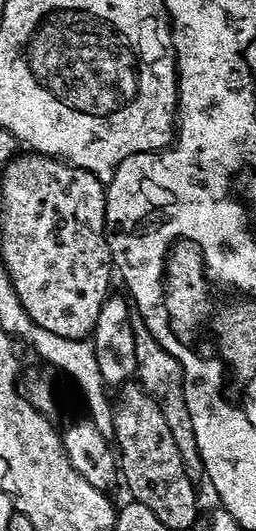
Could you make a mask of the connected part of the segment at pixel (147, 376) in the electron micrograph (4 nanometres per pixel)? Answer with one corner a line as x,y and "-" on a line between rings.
139,319
133,322
133,334
137,364
136,380
145,388
147,395
155,399
155,407
163,411
163,420
167,422
167,428
171,431
171,439
175,439
175,447
179,447
179,459
183,459
187,475
193,482
200,482
205,477
205,464
199,455
199,443
195,443
195,427
191,427
191,415
187,411
183,367
179,359
175,359
171,351
164,349
155,339
155,335
151,335
151,331
147,331
147,327

